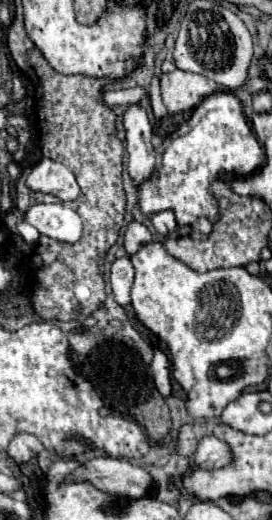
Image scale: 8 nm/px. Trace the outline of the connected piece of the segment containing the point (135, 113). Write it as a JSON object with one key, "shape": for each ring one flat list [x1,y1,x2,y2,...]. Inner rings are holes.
{"shape":[[140,103,130,105,124,111,122,123,126,129,126,149,130,155,128,171,134,185,140,185,154,173,154,149,150,143,152,123,148,111]]}

